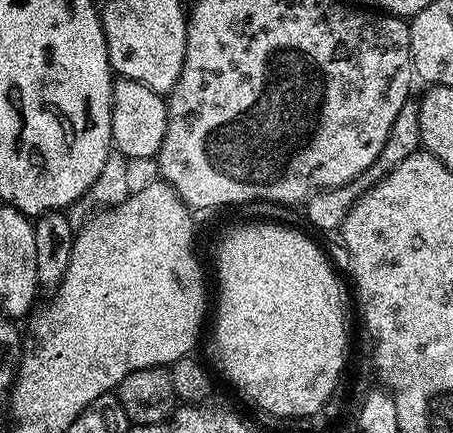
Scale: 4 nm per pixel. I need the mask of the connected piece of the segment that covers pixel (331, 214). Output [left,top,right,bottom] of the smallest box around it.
[305,101,421,232]

